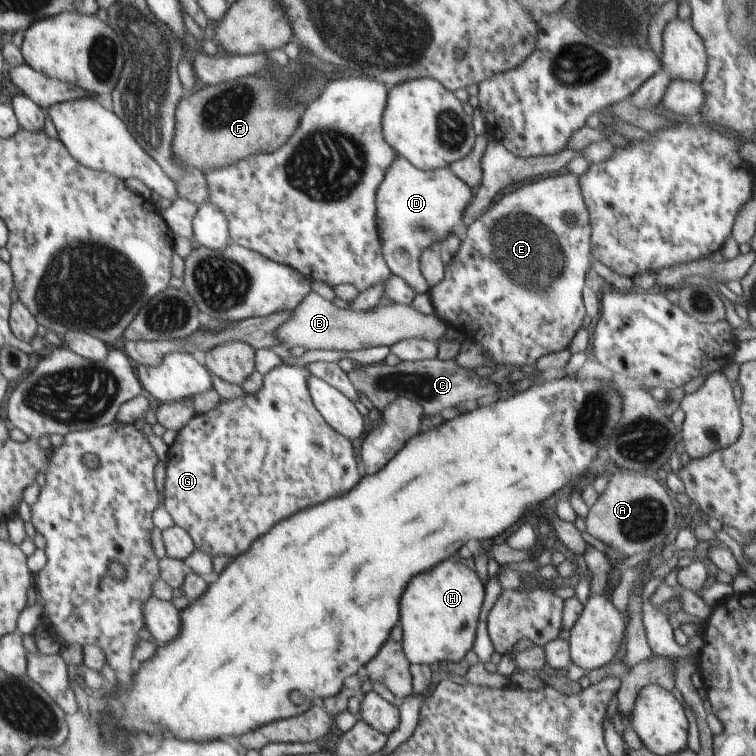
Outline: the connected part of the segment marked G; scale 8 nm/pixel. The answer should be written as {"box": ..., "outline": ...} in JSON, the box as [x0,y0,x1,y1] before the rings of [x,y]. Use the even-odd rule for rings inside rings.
{"box":[163,364,360,558],"outline":[[[285,364],[273,368],[270,372],[263,376],[263,383],[260,390],[255,393],[245,393],[244,396],[235,399],[221,399],[216,408],[205,412],[204,414],[195,414],[184,428],[181,428],[176,435],[175,441],[169,446],[166,458],[166,479],[163,490],[163,505],[172,516],[175,525],[182,527],[192,537],[195,544],[195,550],[204,551],[212,556],[230,556],[236,558],[242,552],[246,552],[250,548],[250,544],[260,538],[262,534],[266,534],[274,524],[278,524],[280,520],[292,516],[298,510],[304,510],[308,506],[316,506],[326,502],[328,498],[336,498],[336,496],[344,496],[348,490],[352,490],[360,481],[360,472],[358,471],[358,462],[356,462],[356,454],[352,448],[350,439],[336,432],[322,418],[318,409],[314,406],[307,385],[307,378],[310,376],[307,366],[299,364]]]}

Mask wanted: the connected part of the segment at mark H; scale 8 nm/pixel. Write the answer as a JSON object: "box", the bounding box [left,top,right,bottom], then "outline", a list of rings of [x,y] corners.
{"box":[400,560,485,666],"outline":[[[446,560],[410,580],[400,602],[401,643],[406,658],[411,664],[428,666],[436,662],[460,662],[473,648],[484,599],[485,585],[476,571],[462,562]]]}

